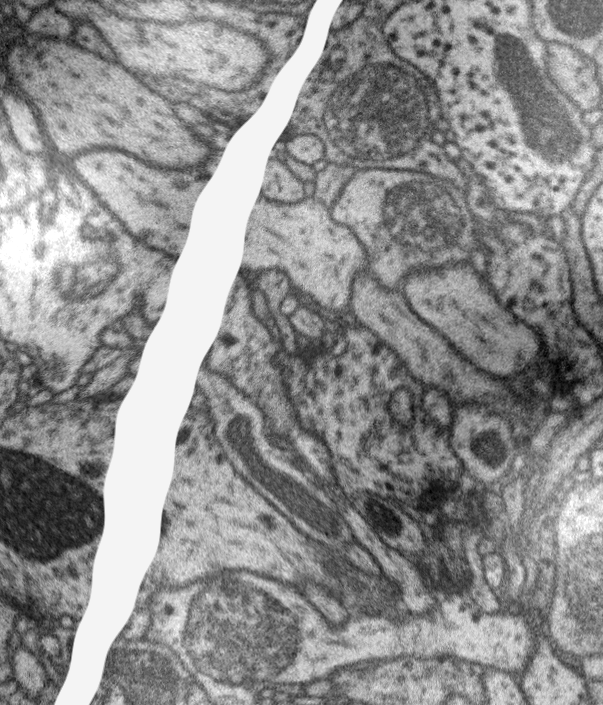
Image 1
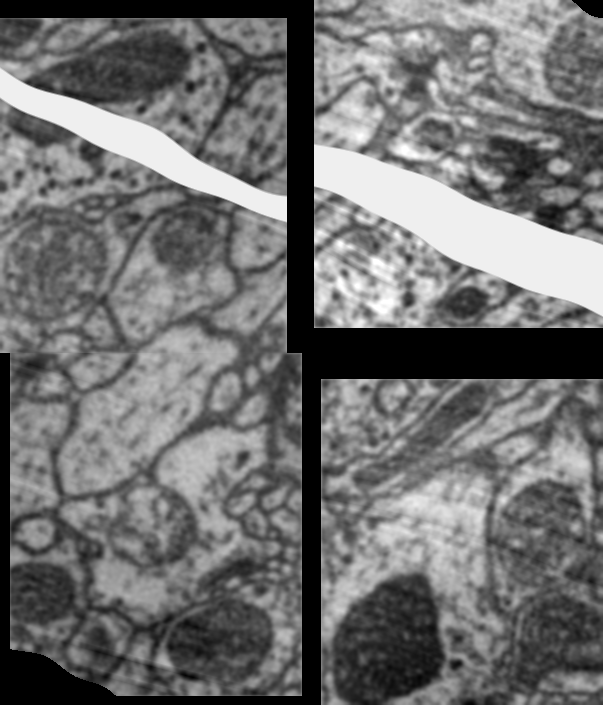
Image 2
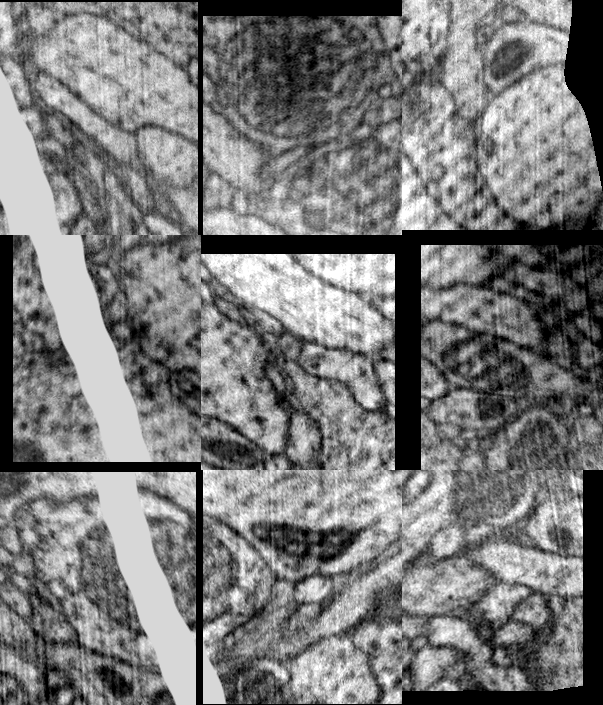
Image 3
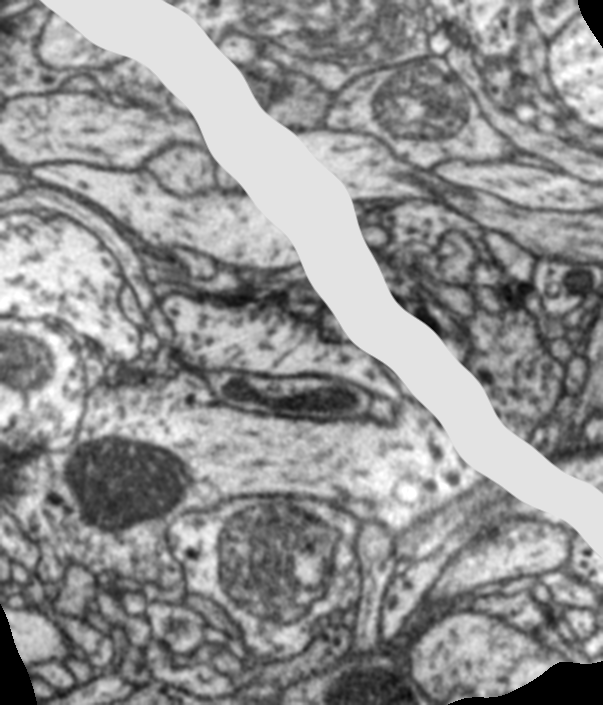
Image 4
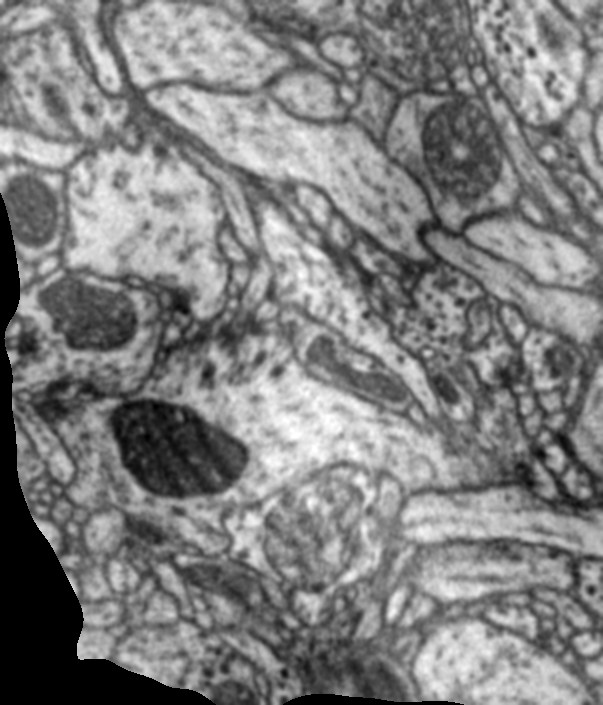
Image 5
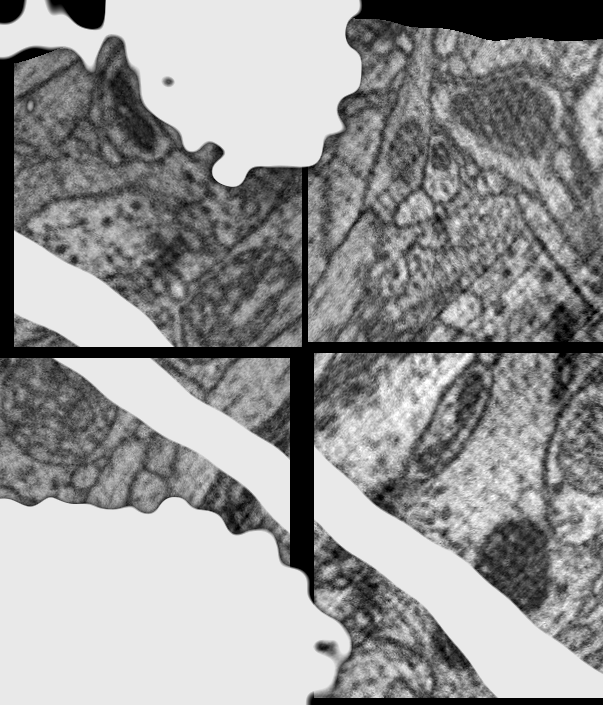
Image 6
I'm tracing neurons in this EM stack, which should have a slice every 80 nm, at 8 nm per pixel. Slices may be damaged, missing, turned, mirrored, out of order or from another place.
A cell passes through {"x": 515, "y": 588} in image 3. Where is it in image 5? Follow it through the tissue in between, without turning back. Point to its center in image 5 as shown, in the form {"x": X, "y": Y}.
{"x": 602, "y": 590}

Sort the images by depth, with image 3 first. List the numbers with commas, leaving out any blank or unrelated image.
3, 6, 4, 5, 1, 2

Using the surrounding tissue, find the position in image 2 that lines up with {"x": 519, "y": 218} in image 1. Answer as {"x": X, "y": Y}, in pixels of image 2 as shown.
{"x": 216, "y": 121}

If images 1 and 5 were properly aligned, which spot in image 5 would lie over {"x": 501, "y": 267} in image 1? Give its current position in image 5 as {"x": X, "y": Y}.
{"x": 535, "y": 193}

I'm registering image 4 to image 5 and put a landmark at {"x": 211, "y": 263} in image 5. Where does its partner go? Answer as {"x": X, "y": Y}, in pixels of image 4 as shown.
{"x": 119, "y": 324}

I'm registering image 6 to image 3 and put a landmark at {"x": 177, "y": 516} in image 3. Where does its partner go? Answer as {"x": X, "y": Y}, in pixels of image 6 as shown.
{"x": 554, "y": 447}

